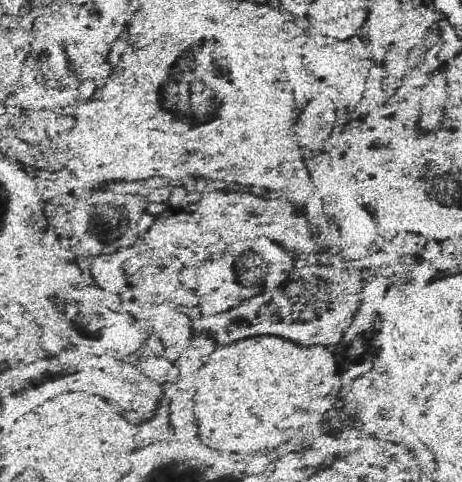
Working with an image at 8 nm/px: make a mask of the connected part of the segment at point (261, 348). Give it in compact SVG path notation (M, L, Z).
M260 335L236 343L218 345L208 357L196 389L196 423L202 445L230 453L258 453L276 447L290 449L304 435L322 425L330 409L336 405L340 391L339 364L334 352L324 345L302 345L284 337Z

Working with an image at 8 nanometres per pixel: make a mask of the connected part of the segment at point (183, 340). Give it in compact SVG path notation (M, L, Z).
M156 305L152 311L154 335L164 347L164 355L176 363L180 355L192 345L190 319L168 305Z

